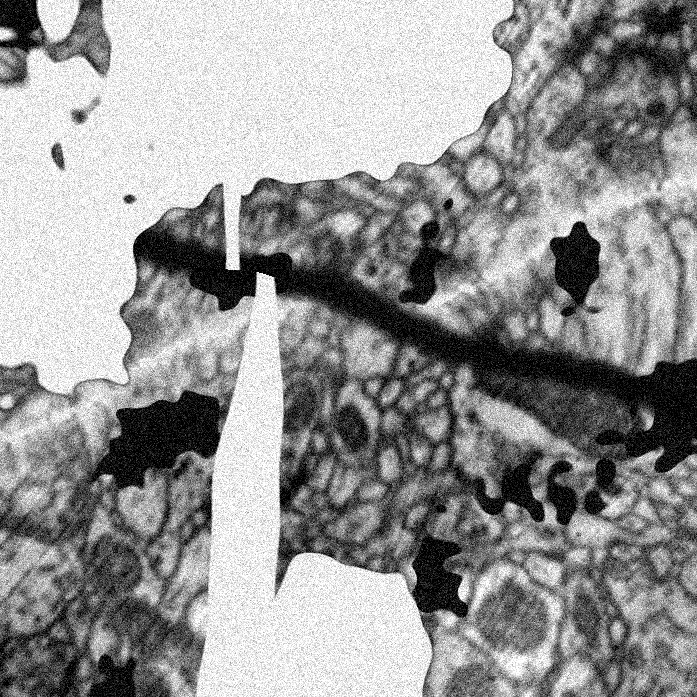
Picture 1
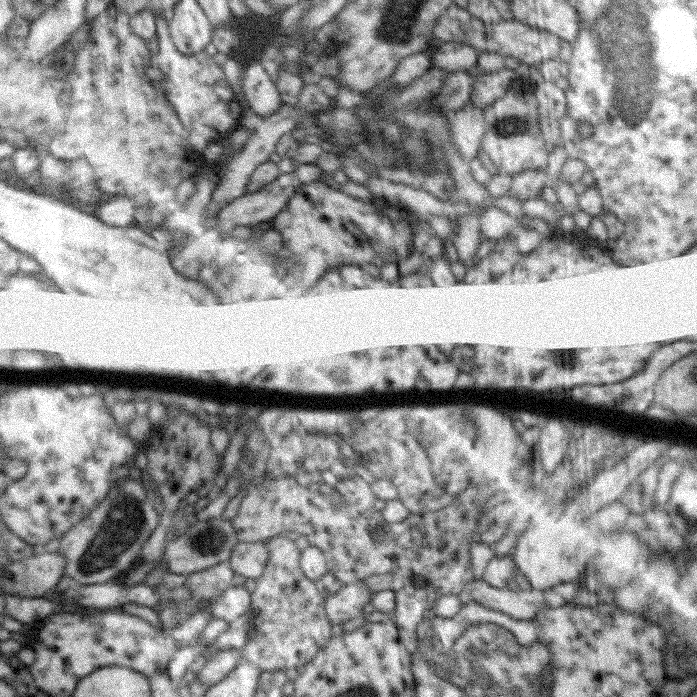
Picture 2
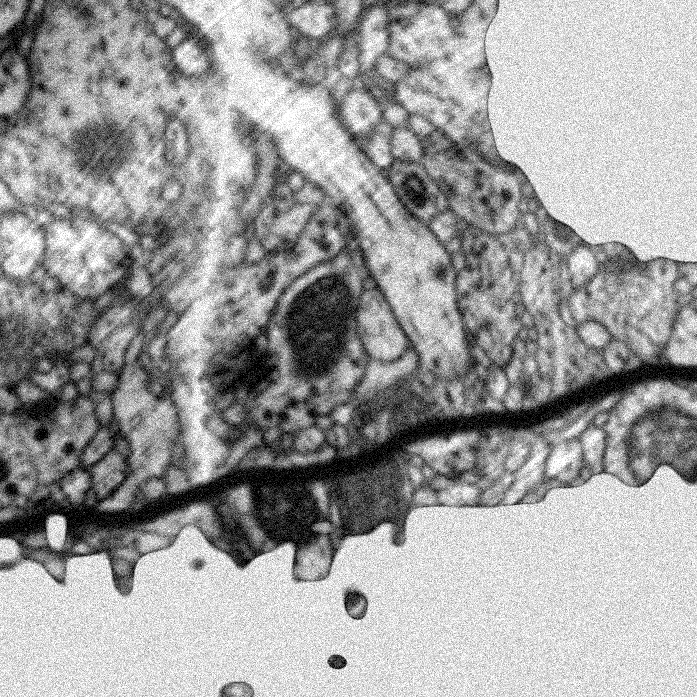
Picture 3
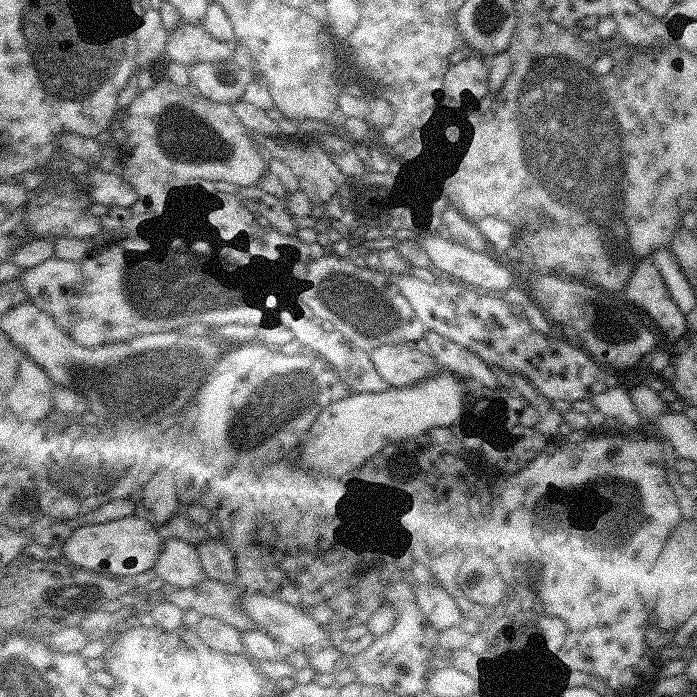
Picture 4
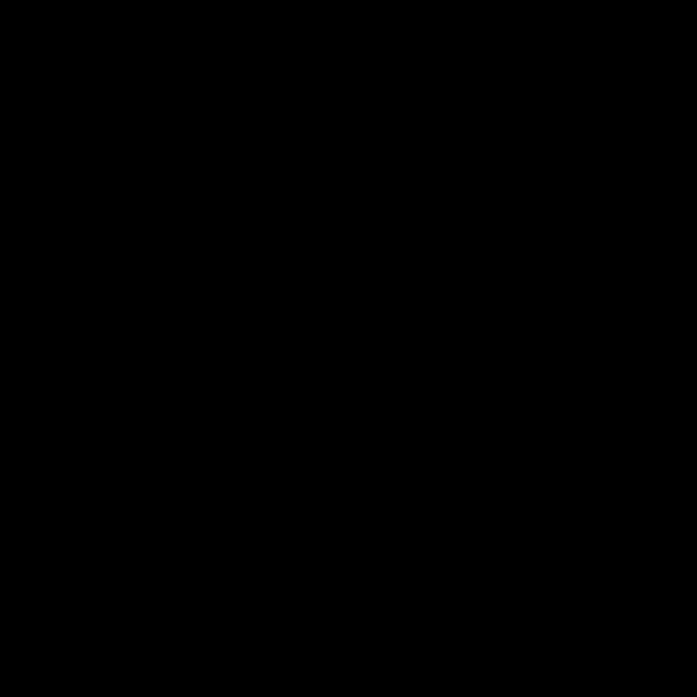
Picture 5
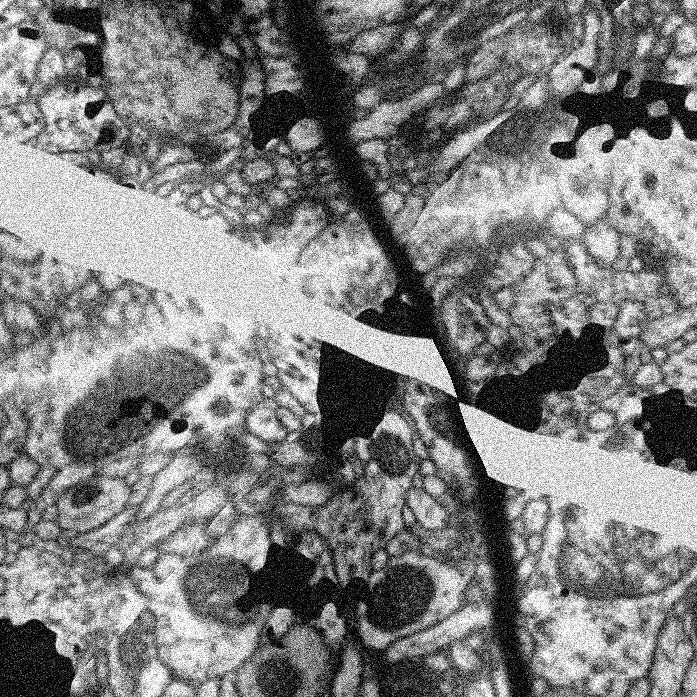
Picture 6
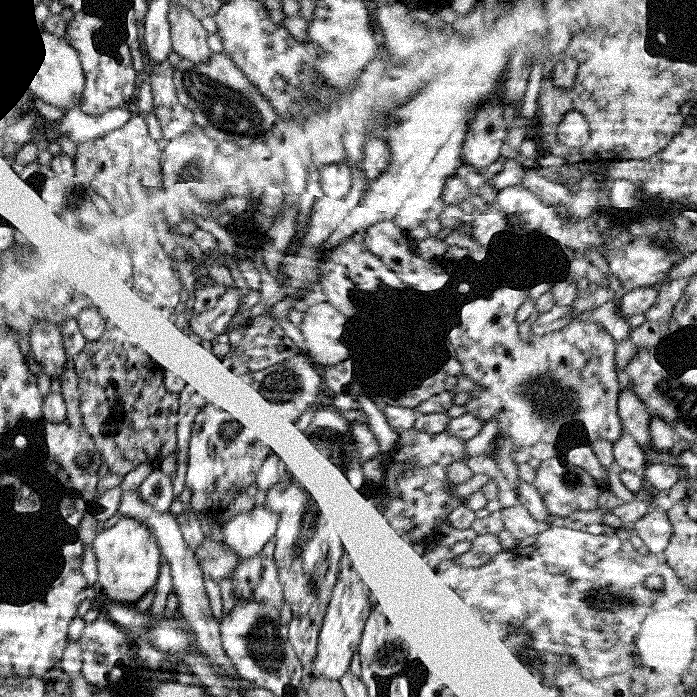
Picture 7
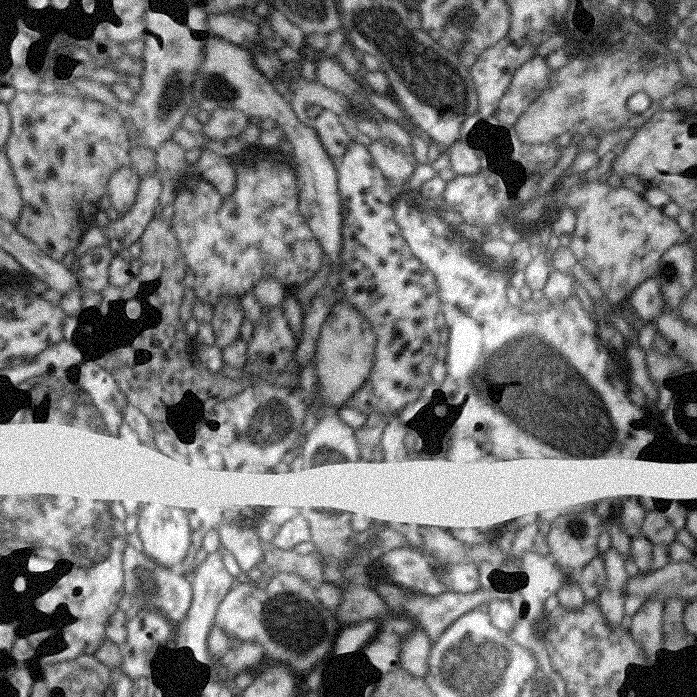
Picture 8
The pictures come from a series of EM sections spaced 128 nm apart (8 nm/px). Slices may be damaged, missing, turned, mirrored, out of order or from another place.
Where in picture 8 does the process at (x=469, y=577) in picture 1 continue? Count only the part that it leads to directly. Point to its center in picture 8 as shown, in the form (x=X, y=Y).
(x=415, y=648)

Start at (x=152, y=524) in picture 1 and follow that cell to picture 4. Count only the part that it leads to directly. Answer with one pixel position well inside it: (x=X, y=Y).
(x=121, y=547)

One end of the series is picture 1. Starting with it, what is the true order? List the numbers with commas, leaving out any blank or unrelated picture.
1, 8, 6, 7, 2, 3, 4

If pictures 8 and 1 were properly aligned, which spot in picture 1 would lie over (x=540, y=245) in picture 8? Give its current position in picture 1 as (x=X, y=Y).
(x=538, y=304)

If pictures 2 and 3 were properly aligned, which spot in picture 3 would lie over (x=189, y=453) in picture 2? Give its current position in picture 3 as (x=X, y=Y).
(x=482, y=193)

